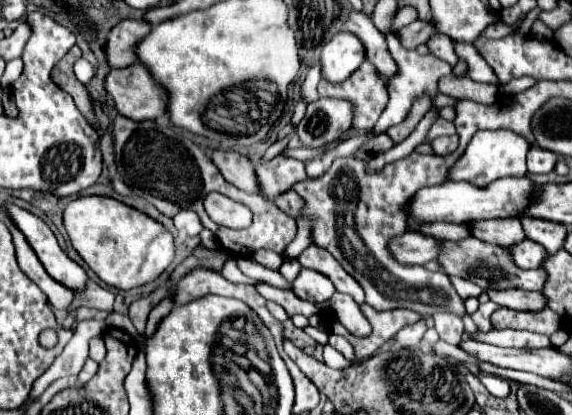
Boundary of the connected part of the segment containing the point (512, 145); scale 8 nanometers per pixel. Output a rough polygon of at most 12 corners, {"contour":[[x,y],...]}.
{"contour":[[506,129],[478,131],[448,181],[476,187],[526,175],[530,145]]}

